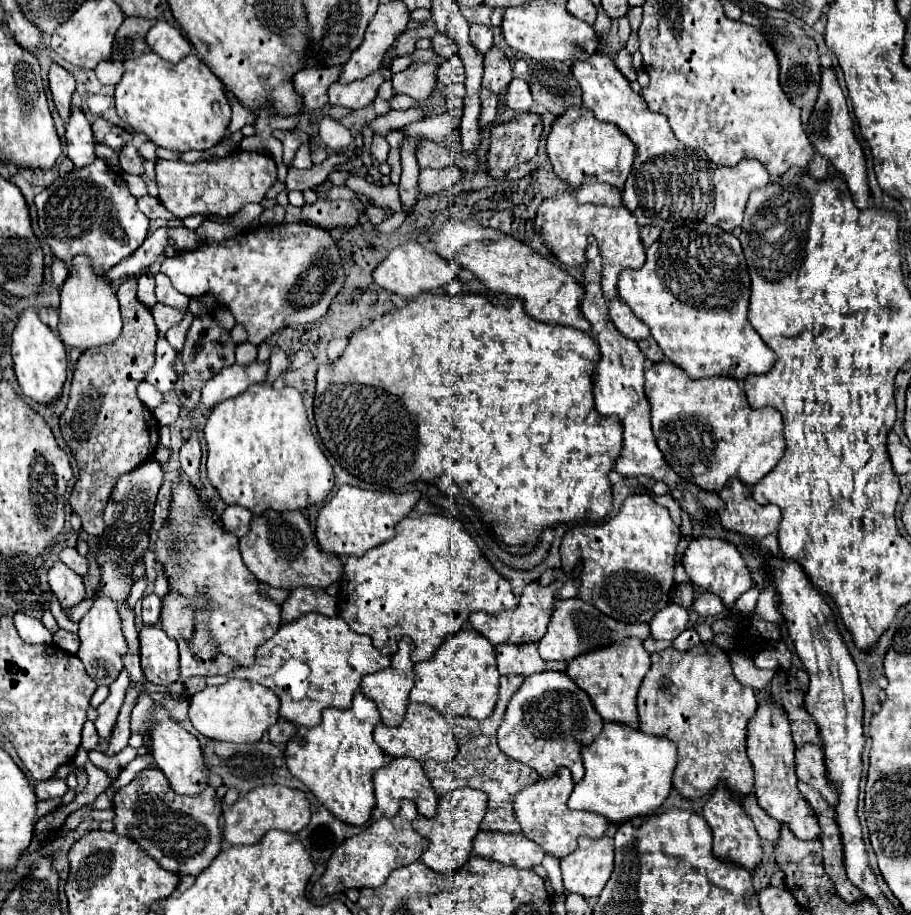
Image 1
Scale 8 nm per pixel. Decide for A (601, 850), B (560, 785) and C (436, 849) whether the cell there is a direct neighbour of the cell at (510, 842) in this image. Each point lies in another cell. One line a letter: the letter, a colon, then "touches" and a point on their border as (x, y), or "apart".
A: apart
B: touches (533, 841)
C: touches (472, 841)

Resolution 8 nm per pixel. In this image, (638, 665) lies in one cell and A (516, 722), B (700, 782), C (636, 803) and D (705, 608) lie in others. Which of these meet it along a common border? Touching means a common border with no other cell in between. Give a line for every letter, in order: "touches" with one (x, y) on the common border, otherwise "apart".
A: touches (585, 693)
B: touches (639, 688)
C: touches (621, 722)
D: apart

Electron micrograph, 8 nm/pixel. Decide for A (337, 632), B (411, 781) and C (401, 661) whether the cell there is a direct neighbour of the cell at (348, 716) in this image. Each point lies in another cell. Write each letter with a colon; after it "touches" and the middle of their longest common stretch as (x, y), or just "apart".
A: touches (334, 707)
B: touches (372, 783)
C: touches (374, 702)

